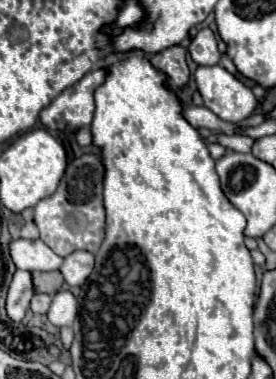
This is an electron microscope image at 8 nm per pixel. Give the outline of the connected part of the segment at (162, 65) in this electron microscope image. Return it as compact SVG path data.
M176 44L172 48L166 48L164 52L150 54L148 58L154 68L158 68L160 72L164 72L168 76L168 88L172 92L178 92L188 84L190 70L186 64L186 48L184 46Z

